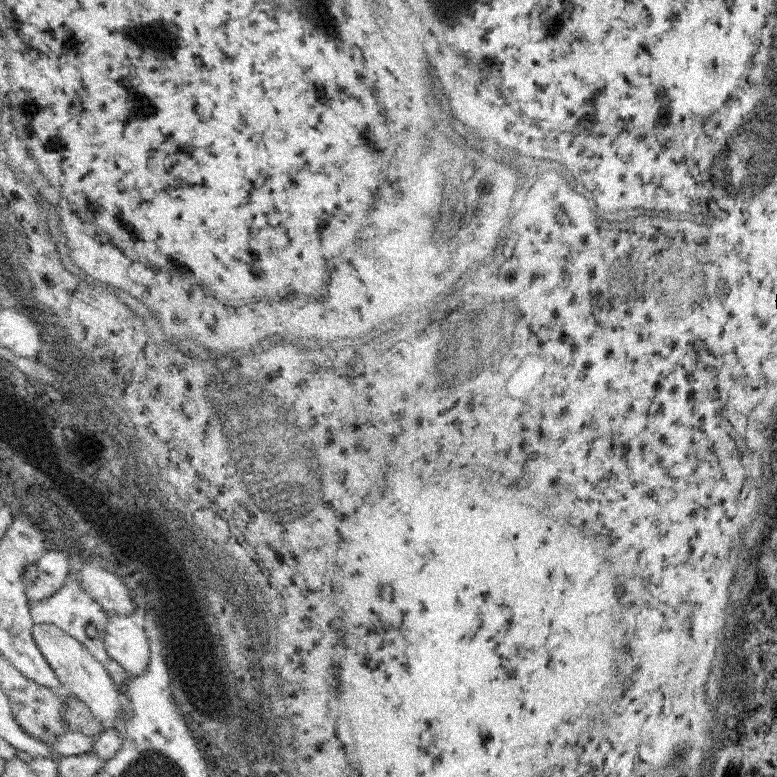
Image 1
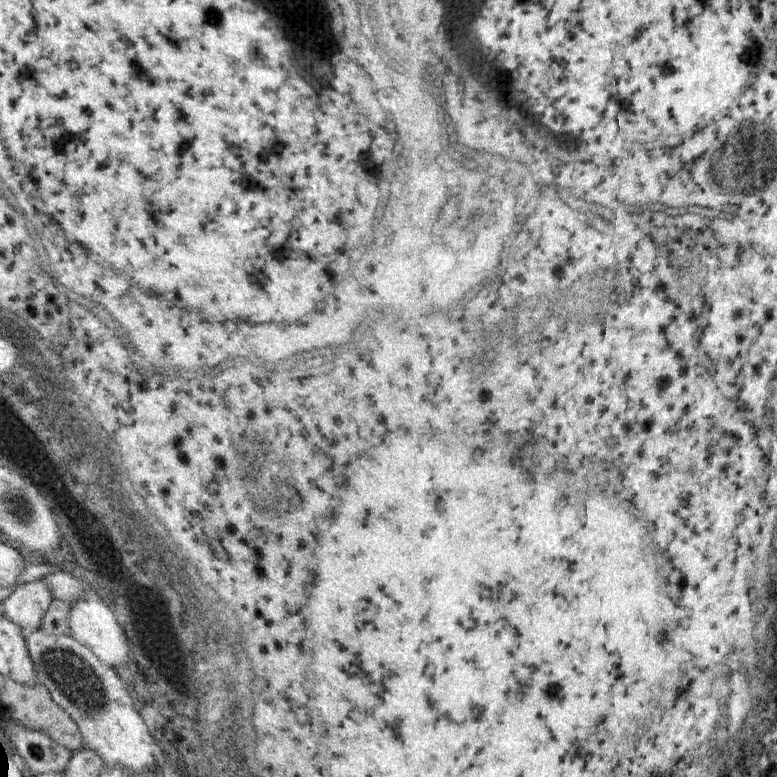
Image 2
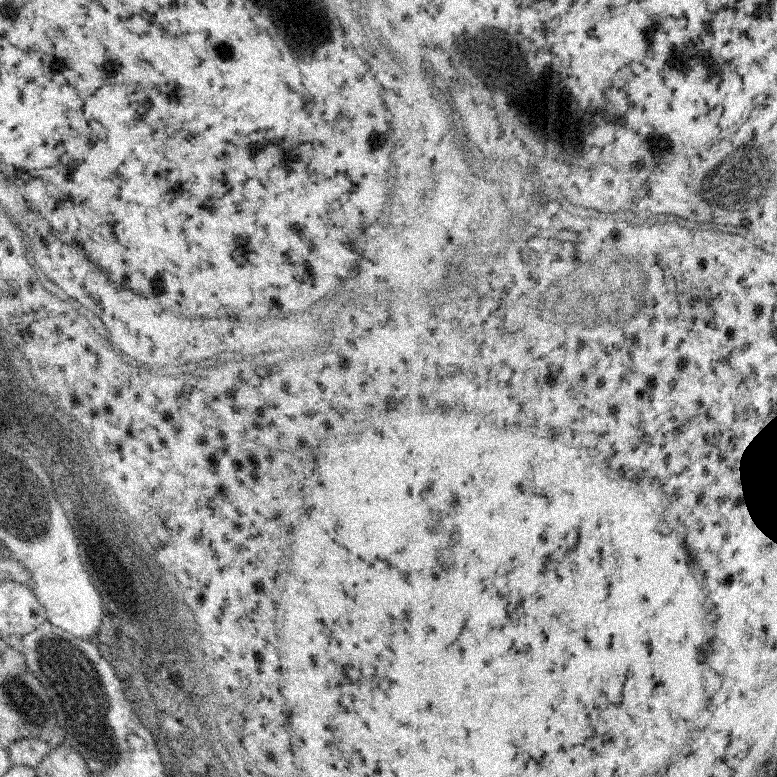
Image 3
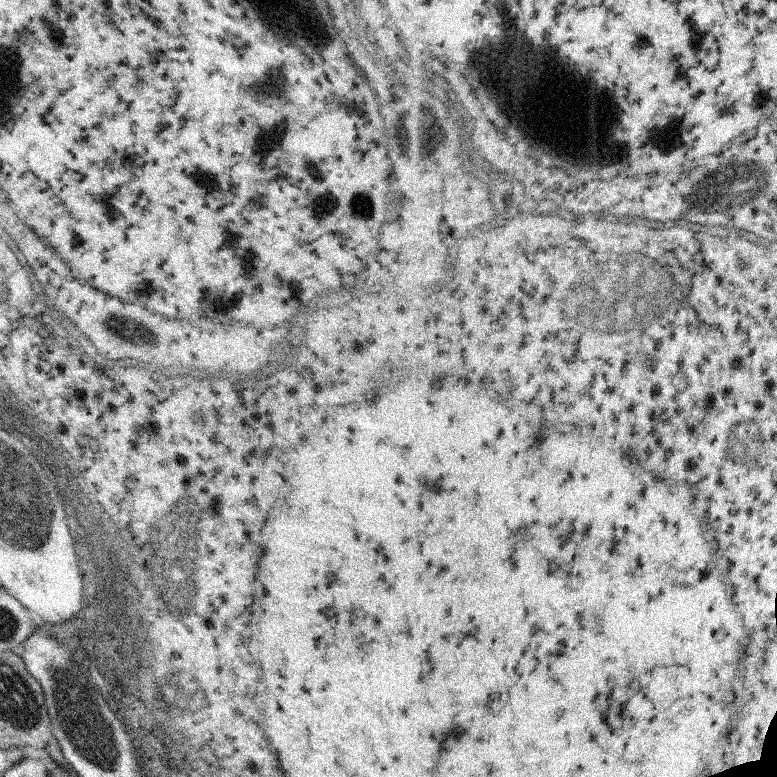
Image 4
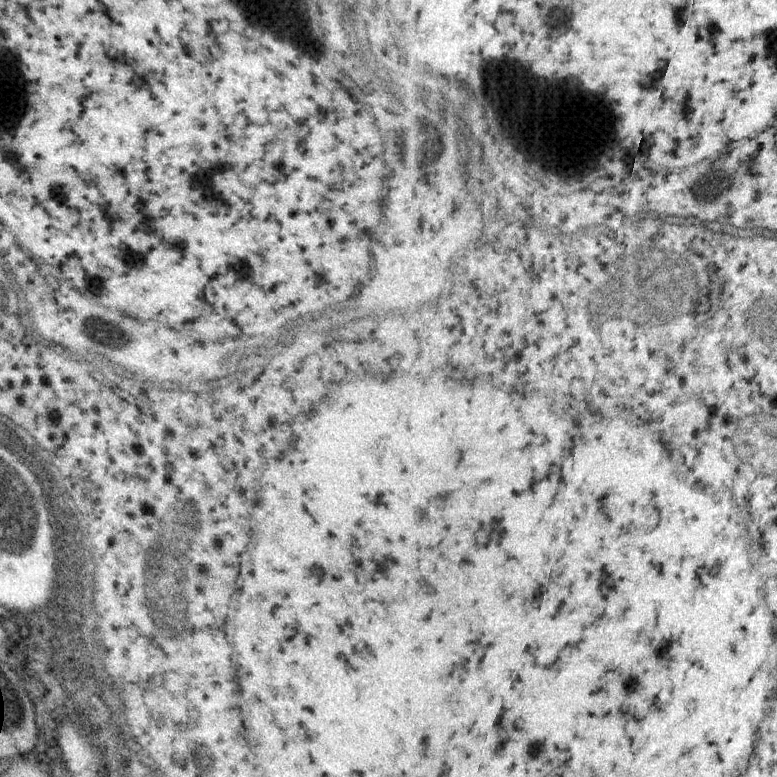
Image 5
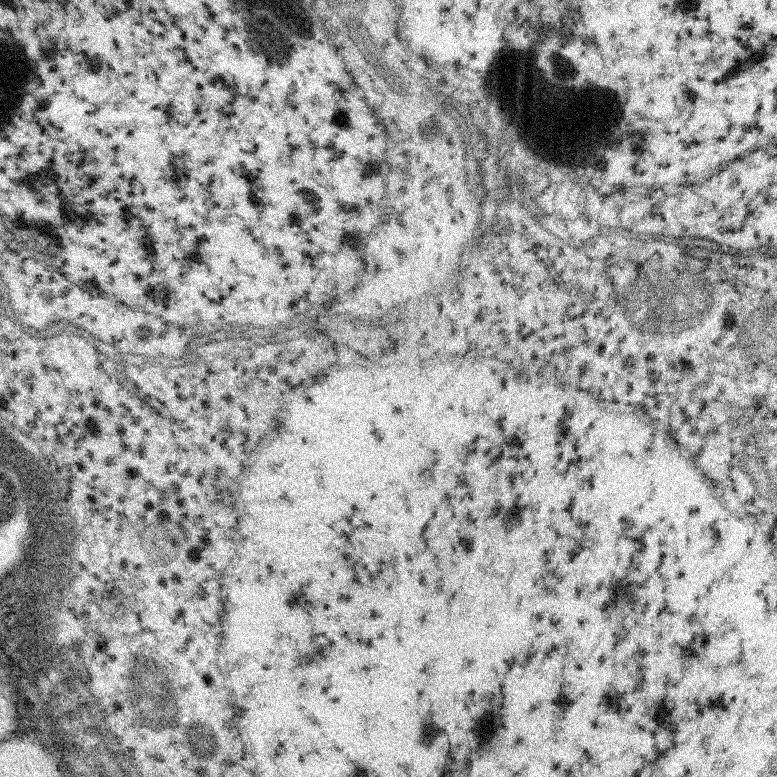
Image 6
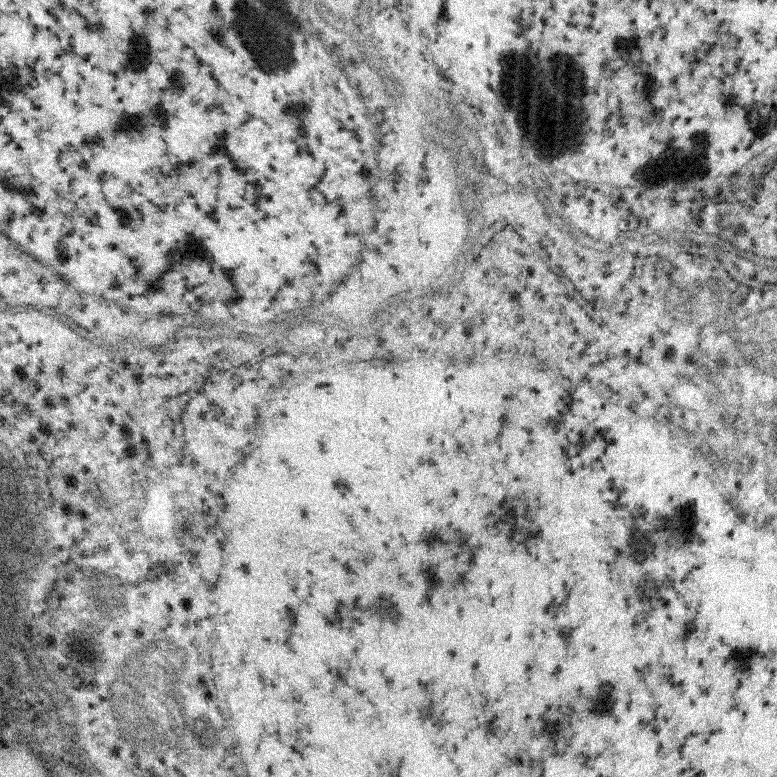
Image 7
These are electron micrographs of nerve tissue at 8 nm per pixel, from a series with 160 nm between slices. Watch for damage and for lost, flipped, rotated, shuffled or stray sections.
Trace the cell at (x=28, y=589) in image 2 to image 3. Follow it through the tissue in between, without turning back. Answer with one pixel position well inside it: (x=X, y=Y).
(x=11, y=608)

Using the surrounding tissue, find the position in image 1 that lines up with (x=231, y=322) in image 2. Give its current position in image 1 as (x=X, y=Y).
(x=231, y=312)

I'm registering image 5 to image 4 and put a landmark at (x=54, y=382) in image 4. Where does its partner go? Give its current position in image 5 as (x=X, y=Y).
(x=51, y=392)

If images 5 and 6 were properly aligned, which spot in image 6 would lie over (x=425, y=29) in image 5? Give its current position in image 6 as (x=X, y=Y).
(x=428, y=19)

